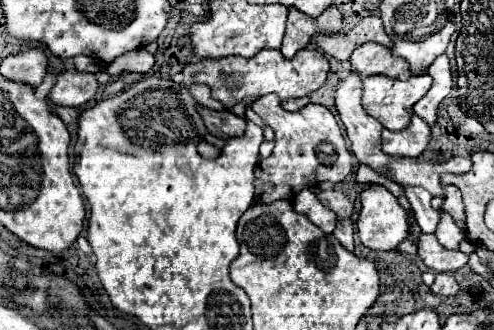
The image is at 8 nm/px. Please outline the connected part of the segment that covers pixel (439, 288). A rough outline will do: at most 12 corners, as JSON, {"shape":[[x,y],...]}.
{"shape":[[447,272],[437,274],[431,292],[453,296],[457,280]]}

